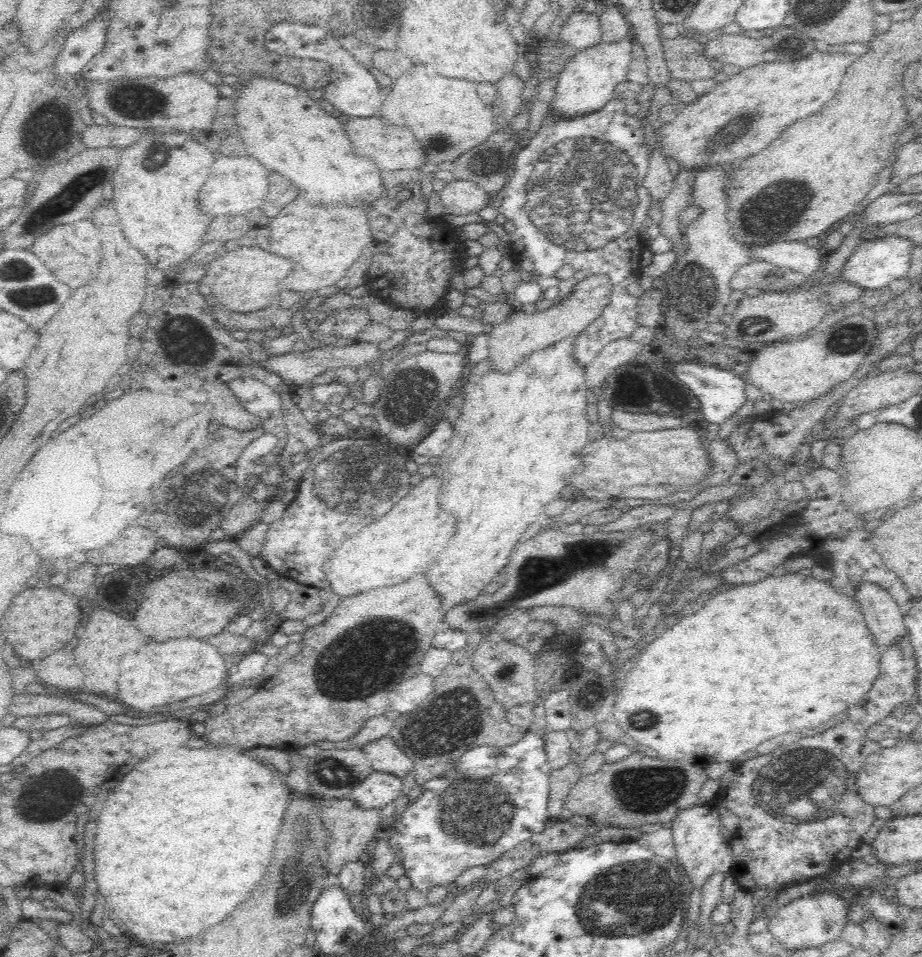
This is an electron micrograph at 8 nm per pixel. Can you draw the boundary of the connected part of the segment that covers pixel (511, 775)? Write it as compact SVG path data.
M528 730L522 740L511 746L500 749L483 745L468 750L454 770L423 784L424 792L403 810L400 822L394 826L390 835L395 862L402 864L412 887L427 893L432 886L449 886L464 870L487 866L498 860L504 852L545 830L550 821L547 808L552 769L544 749L544 734L546 730Z

